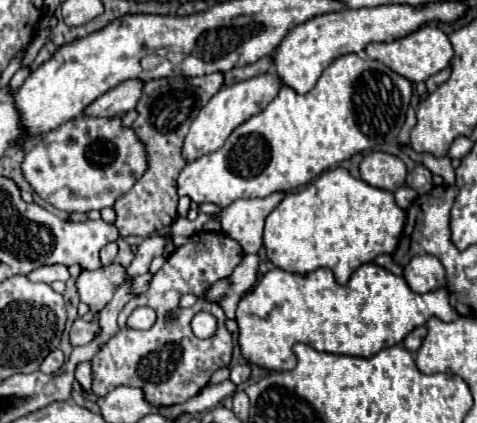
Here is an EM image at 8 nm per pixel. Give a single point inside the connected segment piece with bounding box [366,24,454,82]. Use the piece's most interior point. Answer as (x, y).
(417, 56)

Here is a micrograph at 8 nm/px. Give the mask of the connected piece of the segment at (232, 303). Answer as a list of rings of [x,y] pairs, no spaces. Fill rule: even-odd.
[[[250,254],[242,260],[242,264],[234,270],[234,274],[228,280],[216,282],[208,292],[206,298],[212,302],[220,302],[220,306],[226,312],[226,318],[236,318],[236,306],[242,294],[256,282],[256,270],[258,270],[258,254]]]

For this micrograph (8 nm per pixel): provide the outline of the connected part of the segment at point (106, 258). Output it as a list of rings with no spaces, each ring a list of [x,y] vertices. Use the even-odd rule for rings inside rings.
[[[116,242],[106,244],[106,246],[102,248],[102,252],[100,252],[100,260],[102,260],[102,264],[104,264],[104,266],[112,264],[114,258],[116,258],[116,254],[118,254],[118,244],[116,244]]]

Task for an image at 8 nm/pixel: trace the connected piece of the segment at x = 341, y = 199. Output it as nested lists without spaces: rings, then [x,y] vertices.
[[[338,166],[282,198],[266,218],[264,246],[272,264],[286,272],[308,274],[324,266],[334,272],[338,284],[346,284],[360,264],[394,252],[404,222],[406,212],[396,204],[392,192],[374,188]]]

